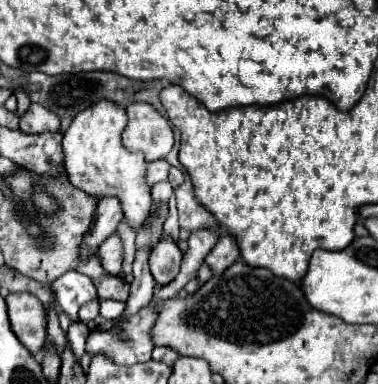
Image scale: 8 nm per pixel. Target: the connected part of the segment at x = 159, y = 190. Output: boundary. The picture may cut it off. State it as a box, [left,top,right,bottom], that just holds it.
[152,182,172,204]

